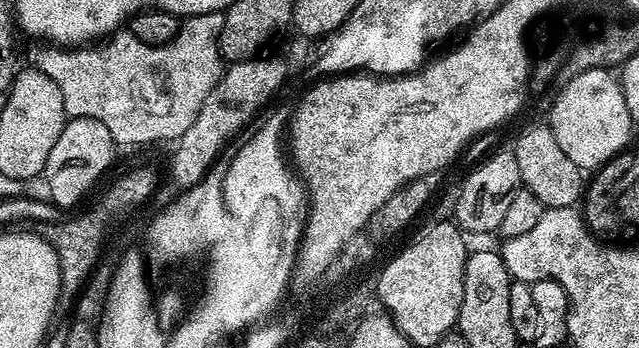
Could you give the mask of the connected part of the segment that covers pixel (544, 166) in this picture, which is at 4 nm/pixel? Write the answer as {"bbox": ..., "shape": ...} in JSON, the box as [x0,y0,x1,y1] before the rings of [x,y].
{"bbox":[513,124,585,209],"shape":[[[550,124],[529,126],[516,139],[513,152],[517,159],[517,168],[521,170],[522,188],[533,191],[533,195],[537,195],[537,199],[541,199],[543,206],[548,209],[556,209],[557,207],[575,207],[580,204],[585,188],[584,170],[579,169],[577,163],[573,163],[573,159],[569,159],[569,155],[565,155],[565,151],[561,151],[561,146],[557,143]]]}

